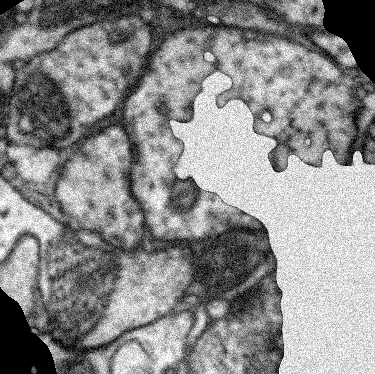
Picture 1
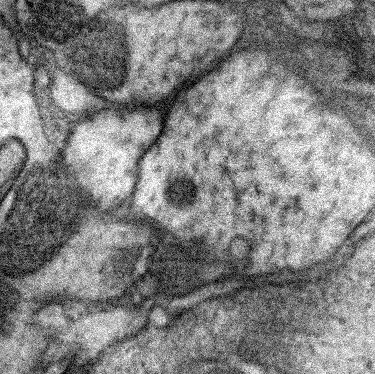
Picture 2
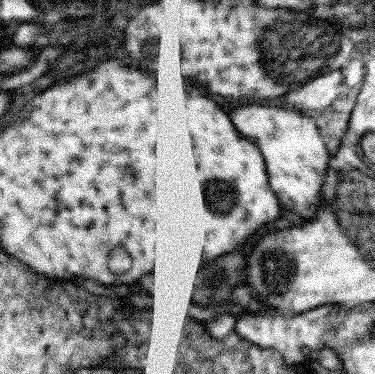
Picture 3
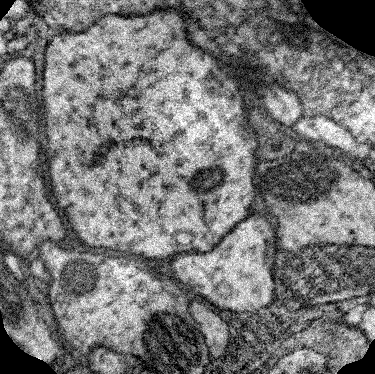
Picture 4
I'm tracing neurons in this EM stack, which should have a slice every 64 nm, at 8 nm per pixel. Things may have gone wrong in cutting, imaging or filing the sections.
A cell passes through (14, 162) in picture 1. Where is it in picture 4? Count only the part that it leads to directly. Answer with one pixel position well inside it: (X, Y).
(212, 328)

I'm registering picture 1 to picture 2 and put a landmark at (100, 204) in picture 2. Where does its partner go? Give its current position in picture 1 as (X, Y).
(124, 250)

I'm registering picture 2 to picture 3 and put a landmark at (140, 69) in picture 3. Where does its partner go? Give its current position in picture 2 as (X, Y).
(219, 70)

